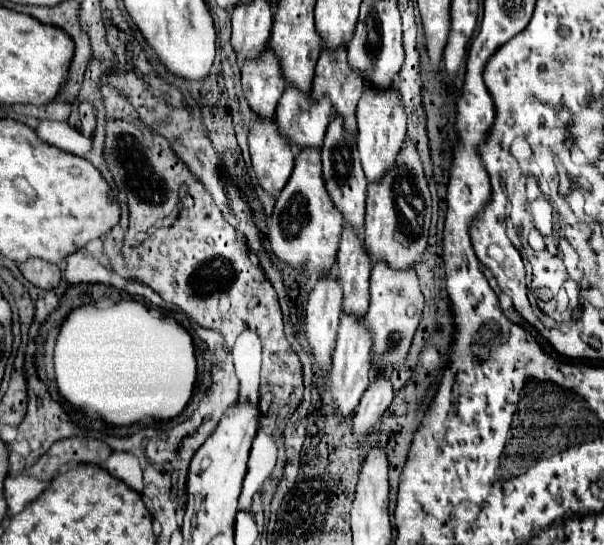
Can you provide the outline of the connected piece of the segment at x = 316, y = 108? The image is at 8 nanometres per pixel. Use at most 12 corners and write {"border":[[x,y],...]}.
{"border":[[284,89],[276,123],[302,147],[320,147],[330,101]]}

